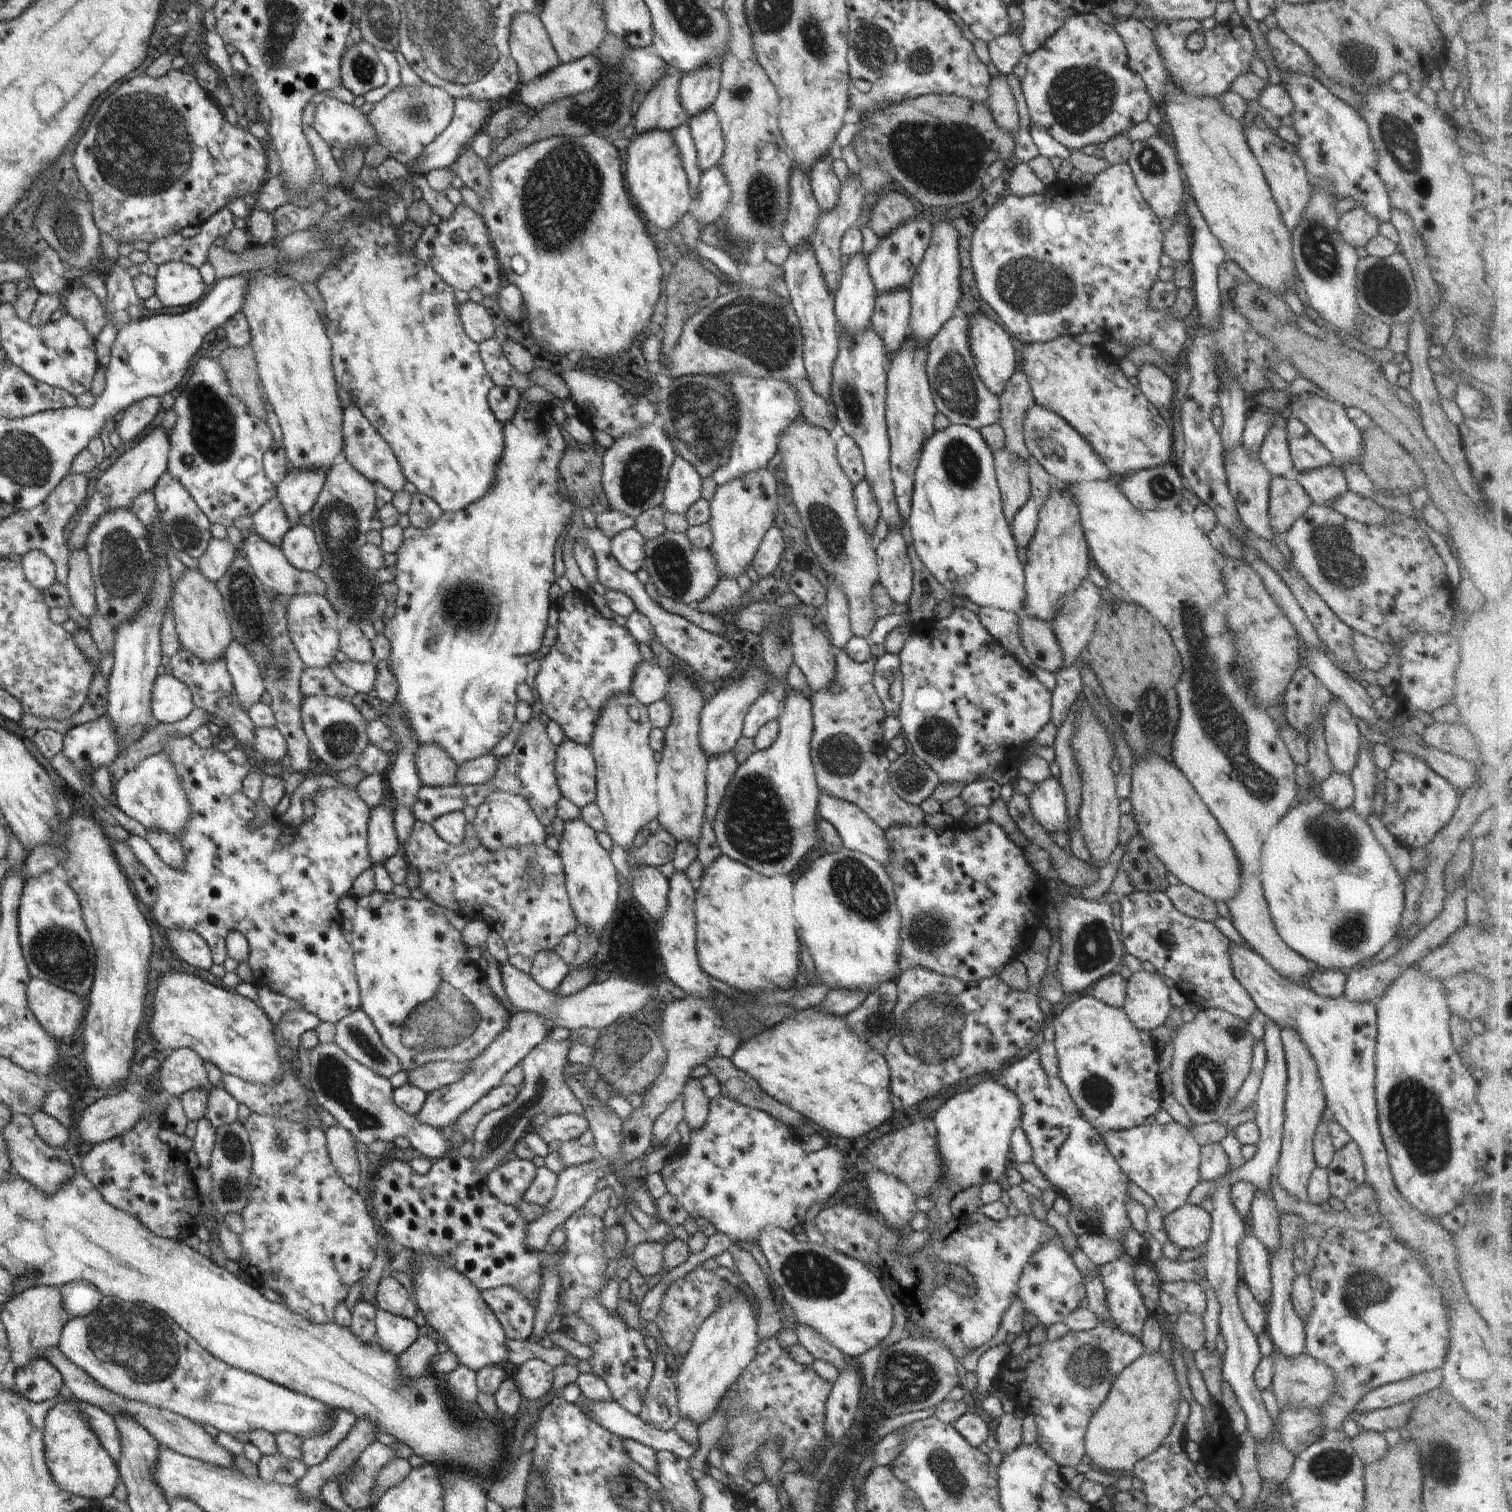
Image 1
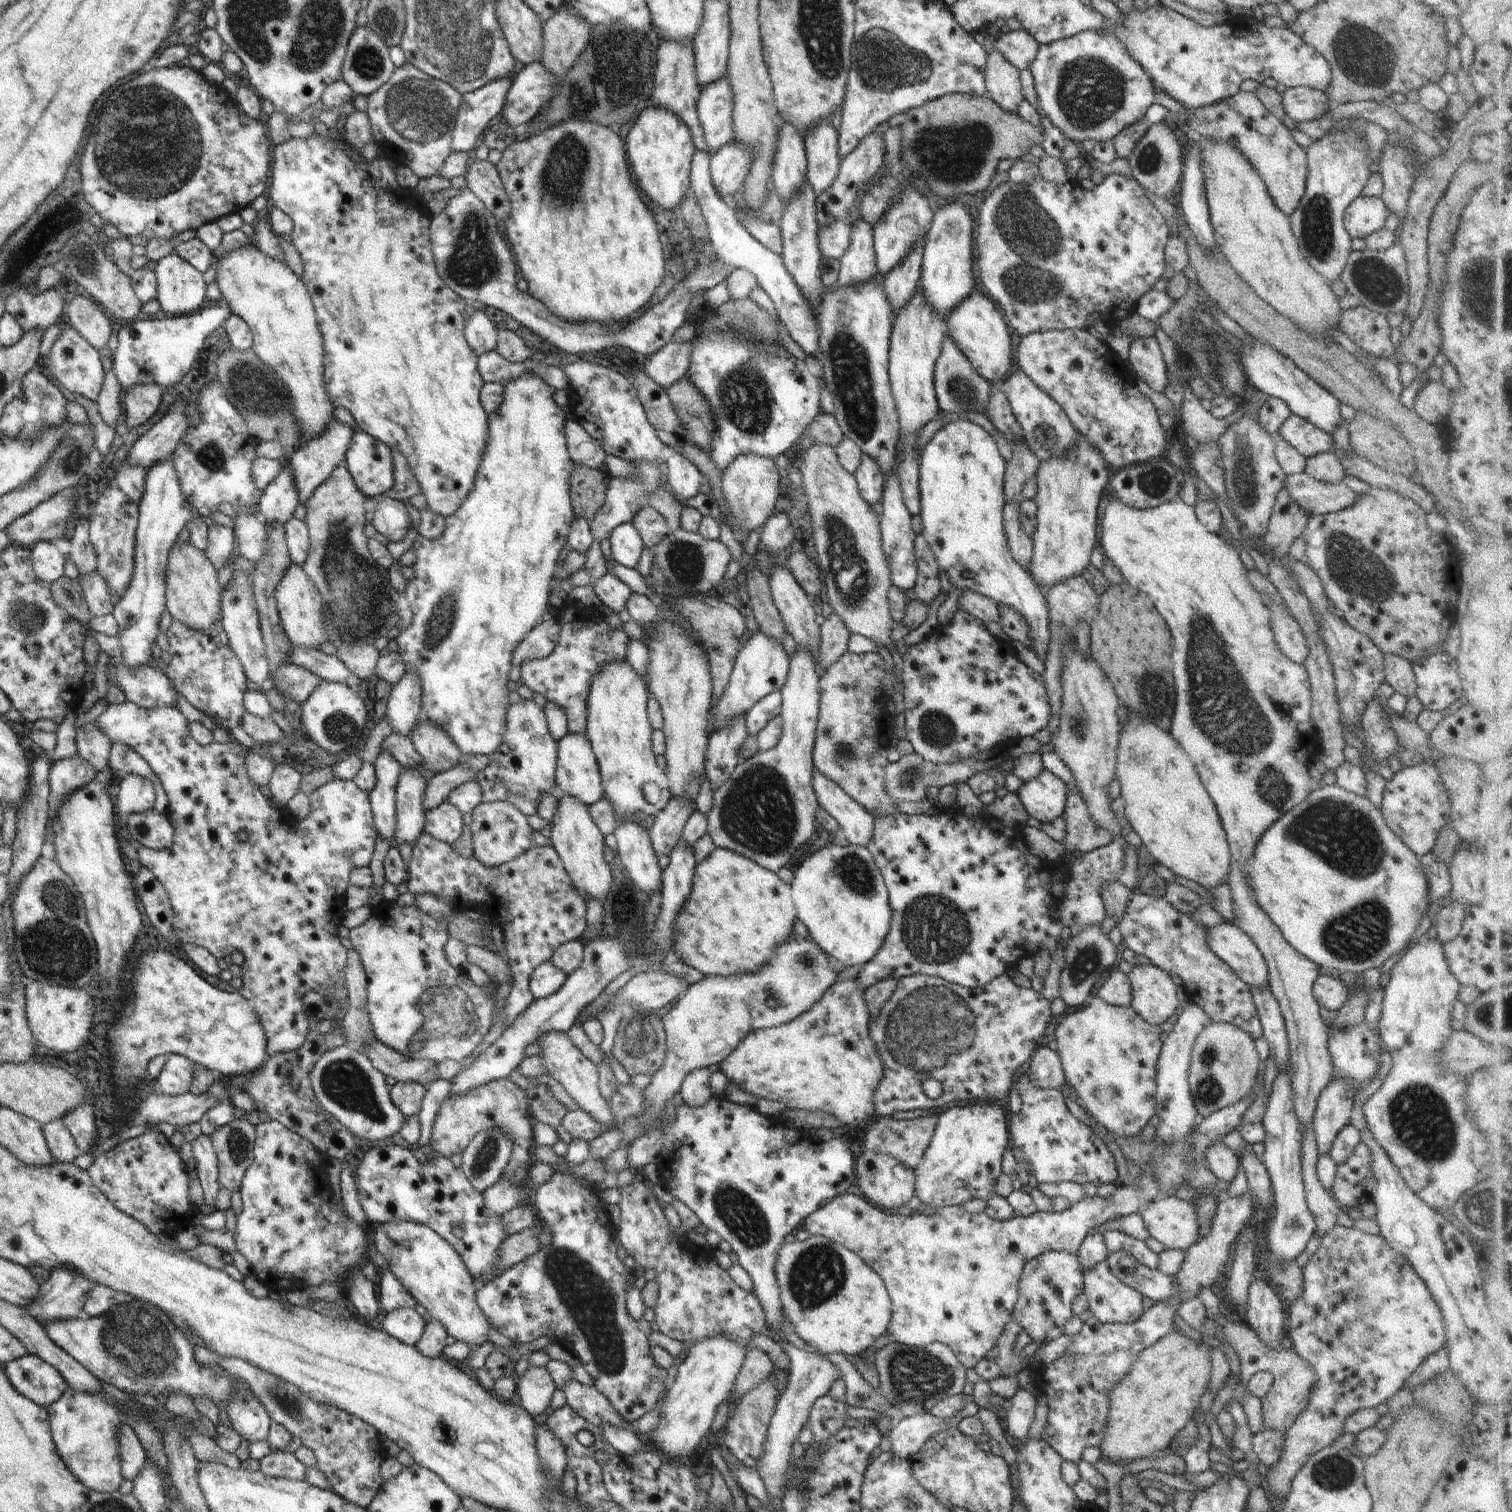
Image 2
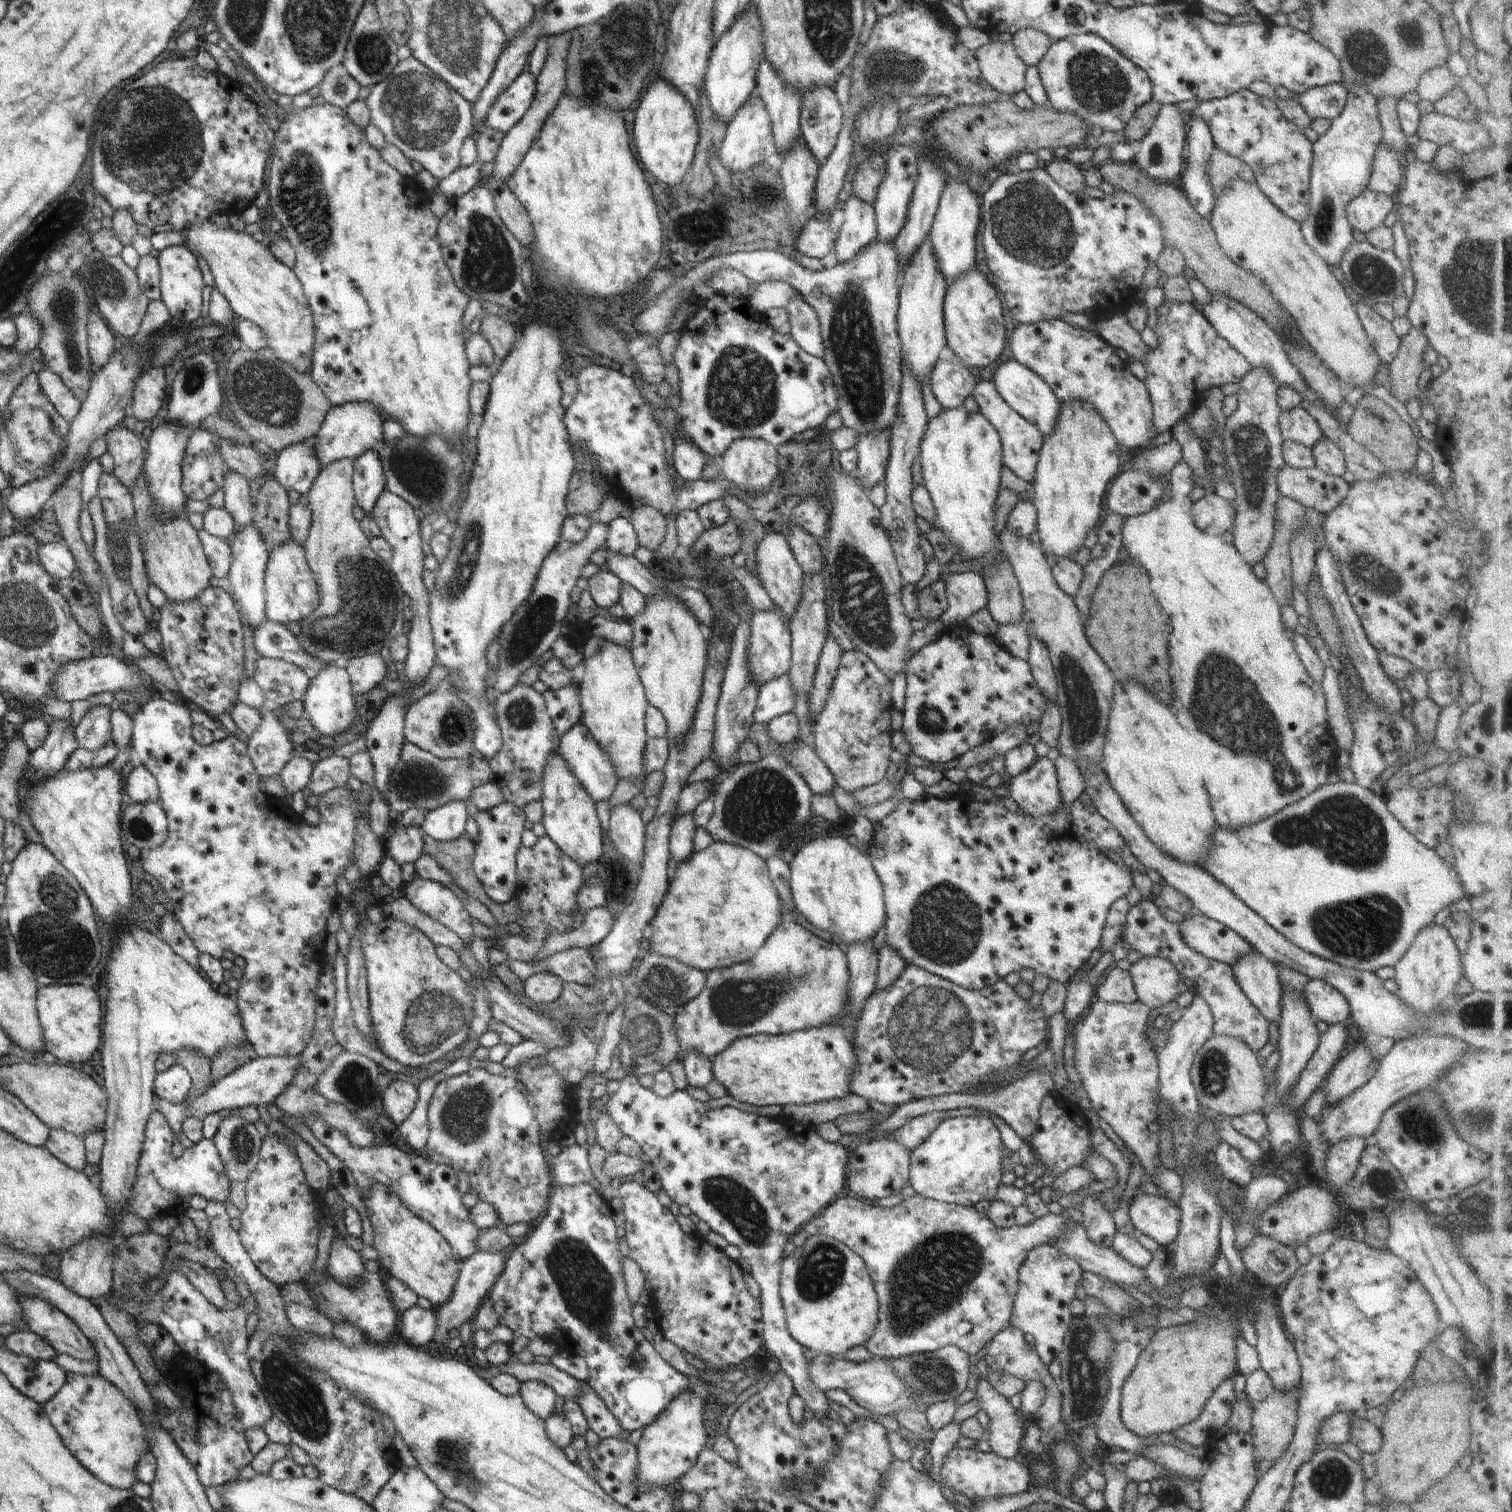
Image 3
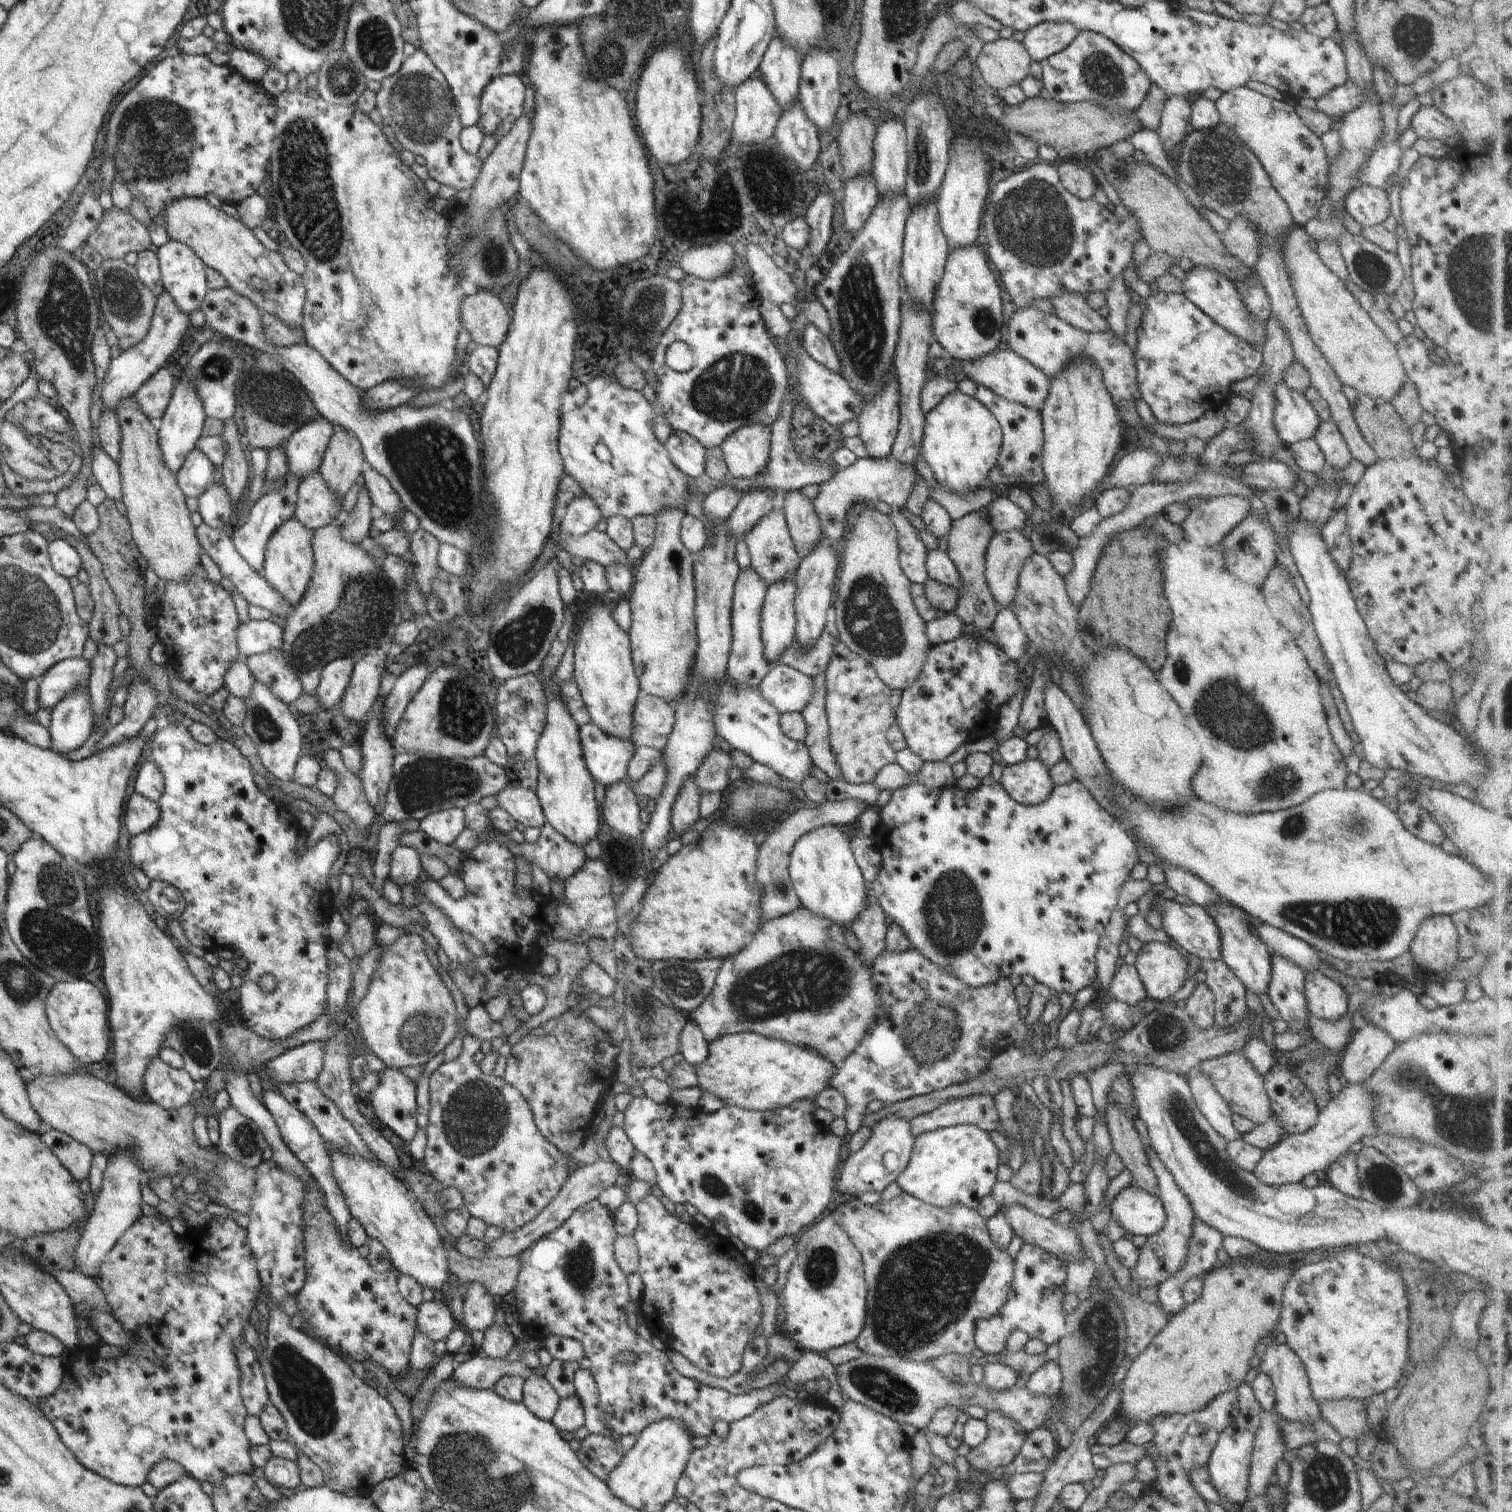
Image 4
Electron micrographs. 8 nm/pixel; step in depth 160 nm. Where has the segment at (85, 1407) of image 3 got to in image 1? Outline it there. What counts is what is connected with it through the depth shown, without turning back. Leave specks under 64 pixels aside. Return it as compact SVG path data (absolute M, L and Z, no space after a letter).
M74 1402L58 1403L46 1416L44 1424L44 1460L52 1482L72 1496L88 1499L110 1497L121 1479L117 1465L102 1448L98 1438L88 1430Z

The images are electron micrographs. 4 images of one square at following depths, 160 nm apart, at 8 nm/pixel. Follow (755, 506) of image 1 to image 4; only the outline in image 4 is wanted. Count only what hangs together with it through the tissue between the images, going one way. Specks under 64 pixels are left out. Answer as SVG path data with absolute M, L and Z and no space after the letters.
M762 423L747 424L728 435L719 446L729 475L751 479L762 474L769 461L771 427Z

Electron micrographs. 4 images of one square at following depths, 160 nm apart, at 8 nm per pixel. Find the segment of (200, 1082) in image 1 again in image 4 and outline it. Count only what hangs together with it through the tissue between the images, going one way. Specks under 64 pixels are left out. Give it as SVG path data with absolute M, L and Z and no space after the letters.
M155 1056L143 1074L144 1098L166 1110L190 1104L195 1080L184 1068L177 1069Z

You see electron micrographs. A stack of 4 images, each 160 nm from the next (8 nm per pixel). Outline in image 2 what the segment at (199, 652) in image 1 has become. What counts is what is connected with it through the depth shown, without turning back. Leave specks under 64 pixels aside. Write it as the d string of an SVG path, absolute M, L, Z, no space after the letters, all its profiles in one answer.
M176 541L169 552L166 573L165 606L173 619L204 632L221 620L221 592L217 568L190 541Z

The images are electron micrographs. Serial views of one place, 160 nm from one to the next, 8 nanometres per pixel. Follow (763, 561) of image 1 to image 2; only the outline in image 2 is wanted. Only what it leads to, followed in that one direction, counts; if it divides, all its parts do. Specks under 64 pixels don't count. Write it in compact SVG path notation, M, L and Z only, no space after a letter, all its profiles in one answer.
M778 512L766 522L760 535L762 548L772 554L795 544L796 527L786 513Z

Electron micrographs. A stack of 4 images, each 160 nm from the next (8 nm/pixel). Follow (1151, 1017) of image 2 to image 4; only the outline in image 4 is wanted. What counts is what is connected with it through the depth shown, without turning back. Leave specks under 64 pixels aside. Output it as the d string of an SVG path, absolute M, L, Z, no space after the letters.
M1154 941L1142 945L1134 966L1148 997L1163 1001L1182 988L1188 961L1173 946Z

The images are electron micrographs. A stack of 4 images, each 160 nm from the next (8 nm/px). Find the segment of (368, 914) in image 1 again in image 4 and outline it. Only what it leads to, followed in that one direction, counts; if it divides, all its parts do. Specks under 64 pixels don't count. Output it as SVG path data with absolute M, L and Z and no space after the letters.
M410 934L402 936L390 946L383 946L384 954L372 975L368 992L354 1010L352 1024L370 1052L376 1054L387 1067L395 1069L408 1066L422 1066L452 1042L461 1029L456 1026L458 1001L456 991L448 982L443 970L425 952L421 936Z

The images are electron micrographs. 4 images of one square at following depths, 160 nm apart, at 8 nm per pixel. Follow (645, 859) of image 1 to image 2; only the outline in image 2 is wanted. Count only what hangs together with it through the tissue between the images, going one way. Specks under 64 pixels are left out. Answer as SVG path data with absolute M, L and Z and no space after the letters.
M672 797L667 805L657 812L654 824L648 830L657 856L669 856L682 838L684 824L695 810L697 809L694 801Z

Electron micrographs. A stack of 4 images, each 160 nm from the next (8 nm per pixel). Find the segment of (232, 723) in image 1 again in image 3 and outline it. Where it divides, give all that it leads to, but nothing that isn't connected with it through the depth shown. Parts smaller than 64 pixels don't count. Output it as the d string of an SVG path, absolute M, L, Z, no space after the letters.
M208 586L199 597L191 601L176 602L167 599L159 612L160 619L156 630L161 636L162 657L180 687L181 698L190 707L204 709L217 720L219 714L228 713L236 704L239 684L247 678L243 668L244 628L235 602L225 589Z

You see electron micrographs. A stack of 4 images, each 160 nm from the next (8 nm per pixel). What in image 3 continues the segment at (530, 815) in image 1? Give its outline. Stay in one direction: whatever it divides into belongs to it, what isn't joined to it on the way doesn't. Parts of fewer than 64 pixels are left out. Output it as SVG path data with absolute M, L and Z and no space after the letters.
M508 802L488 810L481 810L474 817L480 829L480 836L475 844L473 873L483 884L488 898L494 902L506 902L517 896L515 856L521 844L521 834L525 829L526 819L524 810Z

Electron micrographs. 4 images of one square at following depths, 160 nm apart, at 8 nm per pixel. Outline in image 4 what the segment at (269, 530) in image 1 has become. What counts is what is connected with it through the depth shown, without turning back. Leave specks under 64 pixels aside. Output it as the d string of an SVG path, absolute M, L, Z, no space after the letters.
M320 415L301 426L284 444L289 472L300 480L314 474L333 435L332 423Z

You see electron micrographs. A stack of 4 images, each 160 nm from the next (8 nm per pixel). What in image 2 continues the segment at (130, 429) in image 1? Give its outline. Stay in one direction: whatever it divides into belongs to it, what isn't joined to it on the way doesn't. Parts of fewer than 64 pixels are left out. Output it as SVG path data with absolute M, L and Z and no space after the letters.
M156 383L138 384L129 388L124 398L126 424L136 428L148 422L156 414L163 392L164 389Z

